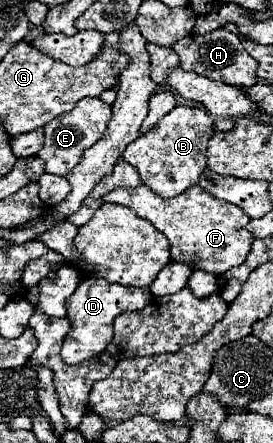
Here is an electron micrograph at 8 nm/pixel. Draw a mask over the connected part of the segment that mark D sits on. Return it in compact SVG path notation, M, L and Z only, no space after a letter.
M85 278L79 282L77 290L67 298L67 318L71 322L71 332L63 340L61 348L61 358L65 364L81 364L97 354L101 354L107 346L107 342L113 338L113 320L121 312L133 312L141 310L149 304L151 300L151 290L149 288L125 288L121 284L111 284L107 280L95 280L95 278Z

